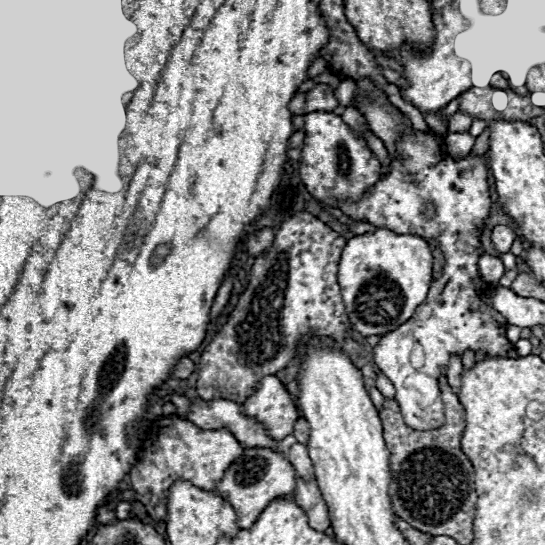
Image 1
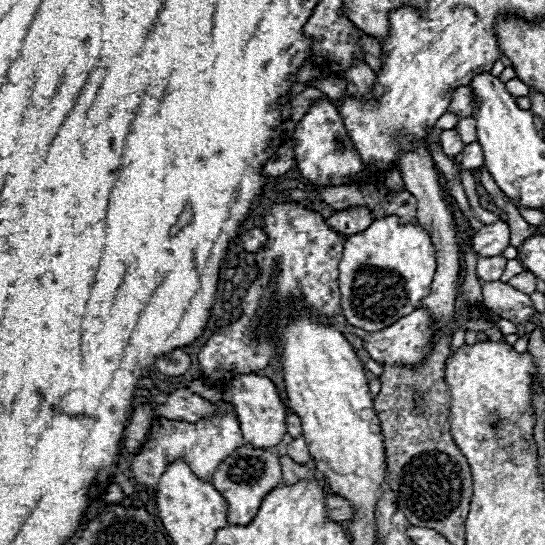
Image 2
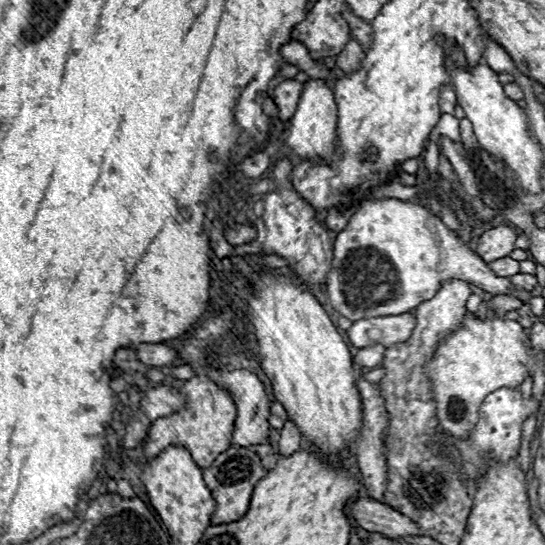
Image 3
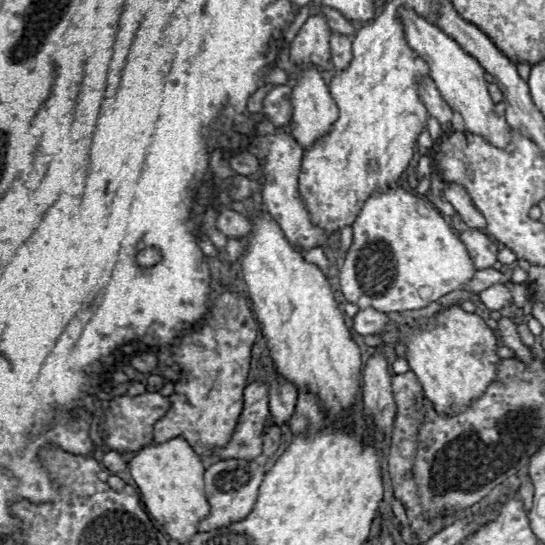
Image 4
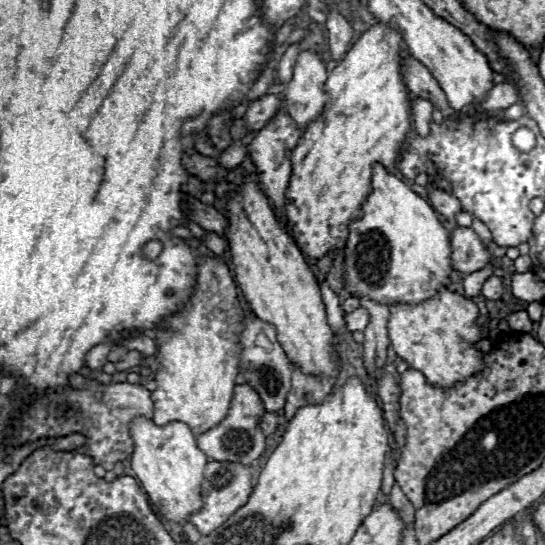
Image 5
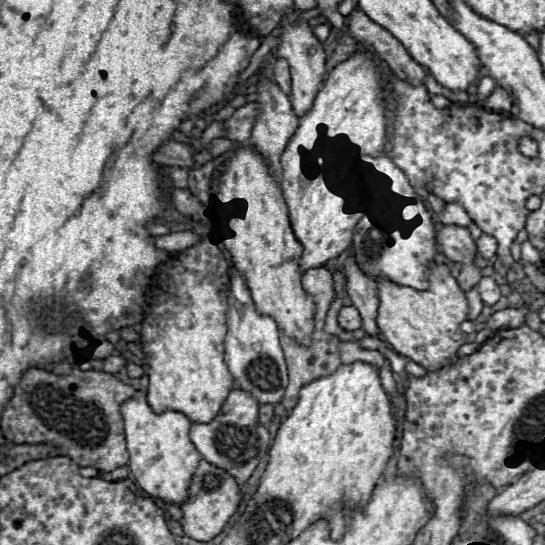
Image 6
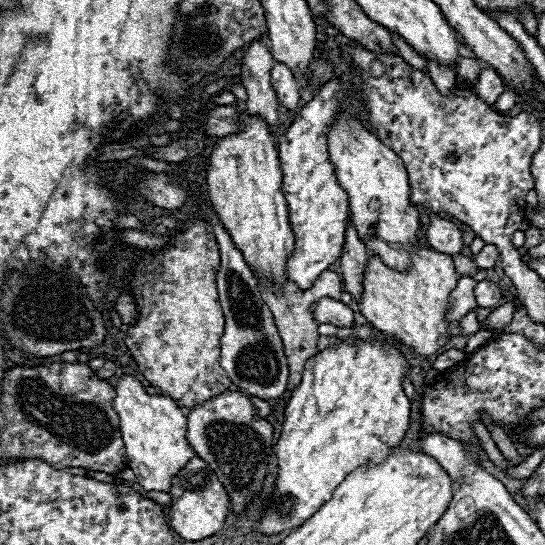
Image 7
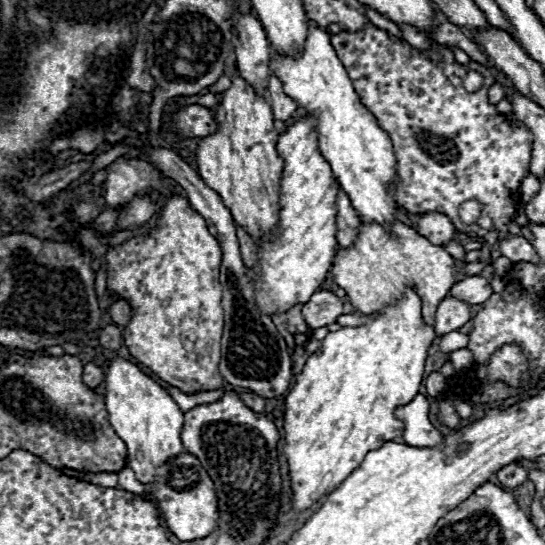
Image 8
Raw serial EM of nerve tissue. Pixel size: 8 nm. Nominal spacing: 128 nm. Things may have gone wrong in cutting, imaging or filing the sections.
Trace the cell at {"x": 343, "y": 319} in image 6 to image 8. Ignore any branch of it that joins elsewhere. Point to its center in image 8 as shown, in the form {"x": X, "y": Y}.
{"x": 325, "y": 308}

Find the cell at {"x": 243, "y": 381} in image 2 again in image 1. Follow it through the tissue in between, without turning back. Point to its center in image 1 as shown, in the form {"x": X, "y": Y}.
{"x": 272, "y": 404}

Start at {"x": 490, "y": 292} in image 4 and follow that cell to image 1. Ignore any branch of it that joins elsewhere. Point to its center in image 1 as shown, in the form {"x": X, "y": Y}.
{"x": 526, "y": 285}

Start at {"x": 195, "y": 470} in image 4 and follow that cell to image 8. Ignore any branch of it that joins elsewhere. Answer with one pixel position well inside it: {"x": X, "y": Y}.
{"x": 141, "y": 412}

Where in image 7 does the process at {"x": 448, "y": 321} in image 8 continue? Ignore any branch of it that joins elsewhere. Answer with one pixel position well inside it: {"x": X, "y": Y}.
{"x": 462, "y": 301}

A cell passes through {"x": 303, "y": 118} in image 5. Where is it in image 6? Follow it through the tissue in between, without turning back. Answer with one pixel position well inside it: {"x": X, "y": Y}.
{"x": 298, "y": 45}

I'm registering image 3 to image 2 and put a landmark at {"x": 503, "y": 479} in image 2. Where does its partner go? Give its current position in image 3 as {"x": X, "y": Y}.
{"x": 502, "y": 476}

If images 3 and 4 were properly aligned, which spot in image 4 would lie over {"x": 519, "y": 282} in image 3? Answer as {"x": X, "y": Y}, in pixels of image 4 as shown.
{"x": 506, "y": 291}

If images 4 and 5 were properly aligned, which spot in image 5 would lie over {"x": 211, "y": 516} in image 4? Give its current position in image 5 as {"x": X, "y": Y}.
{"x": 215, "y": 511}

